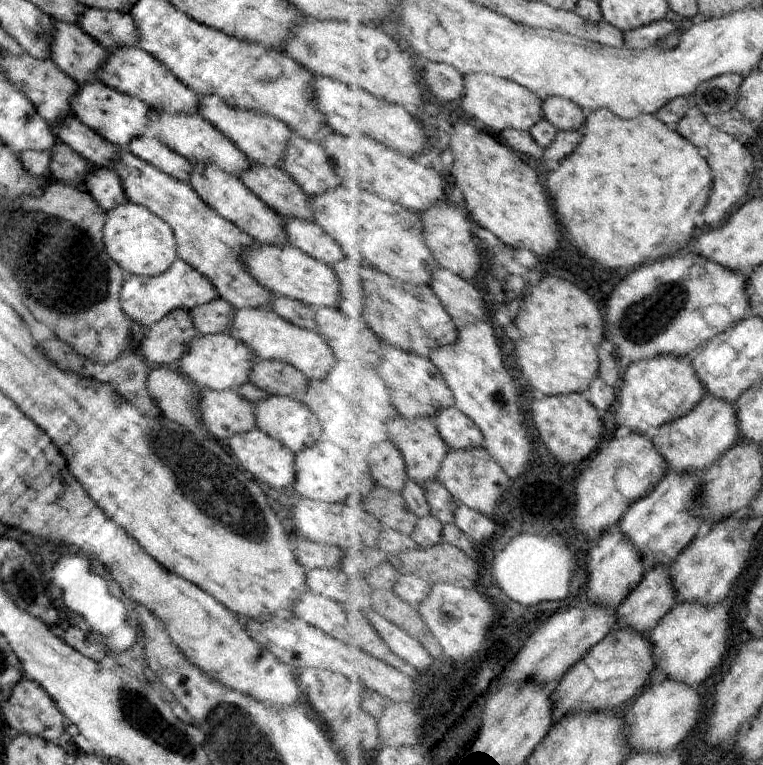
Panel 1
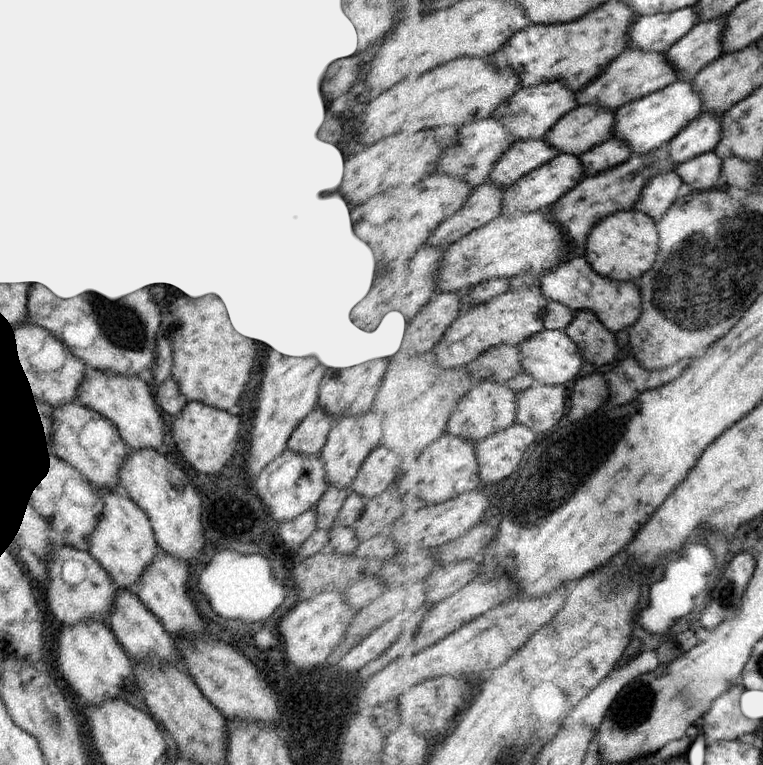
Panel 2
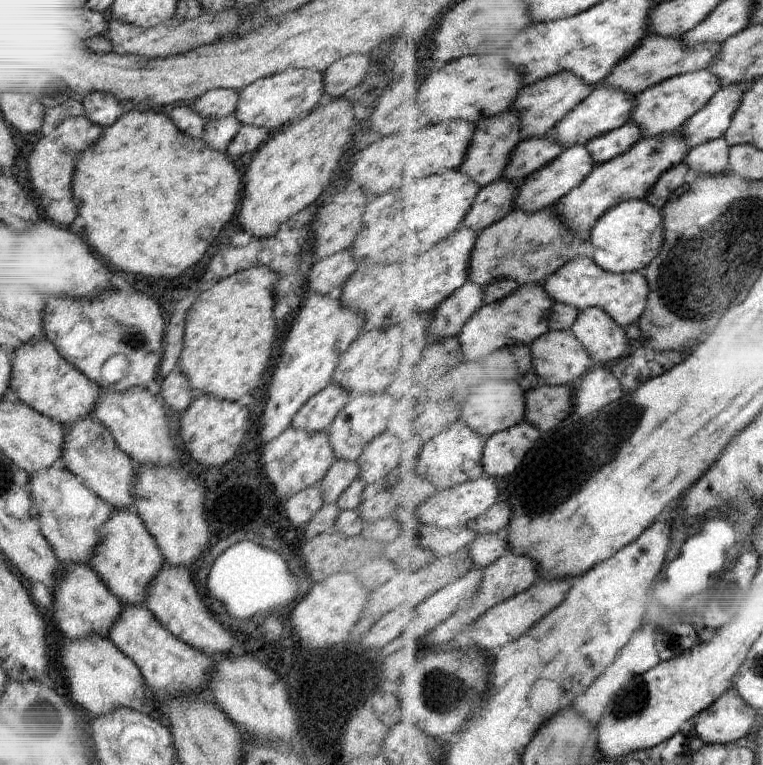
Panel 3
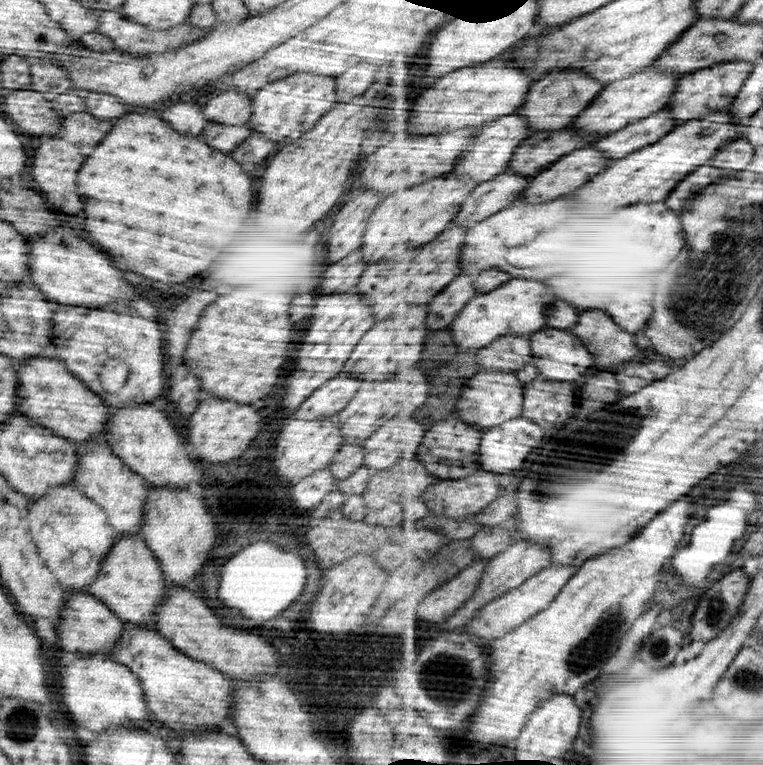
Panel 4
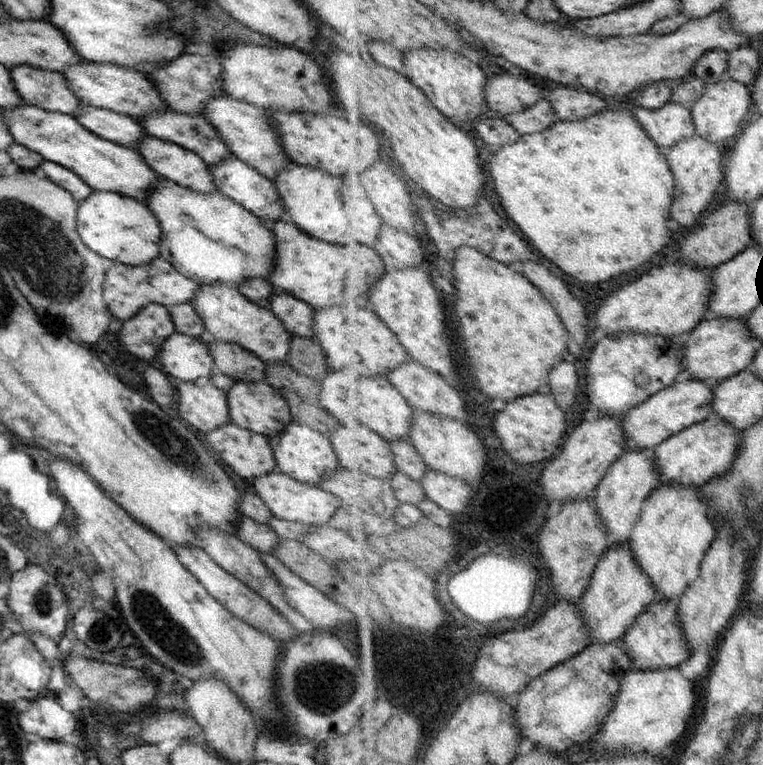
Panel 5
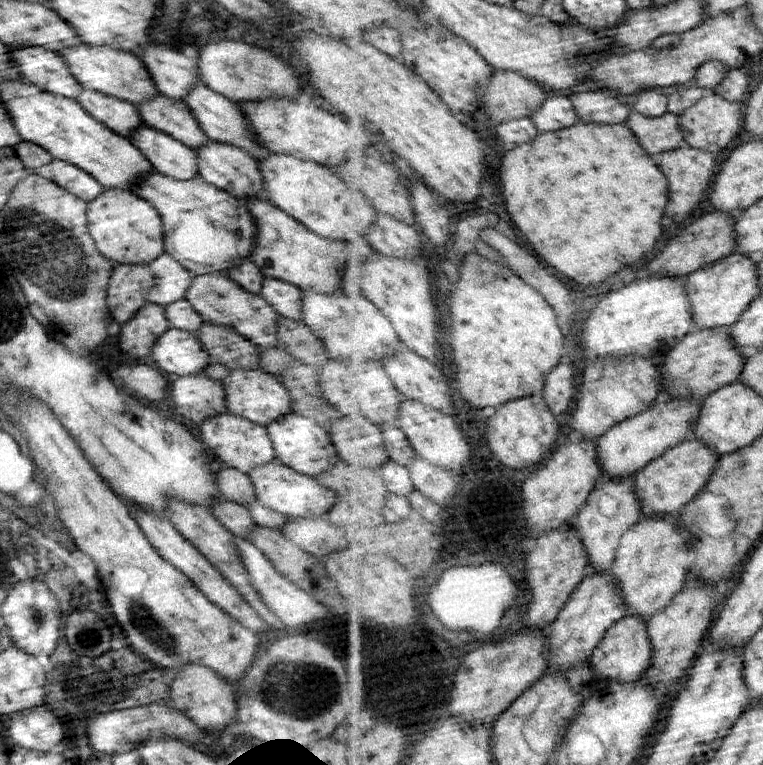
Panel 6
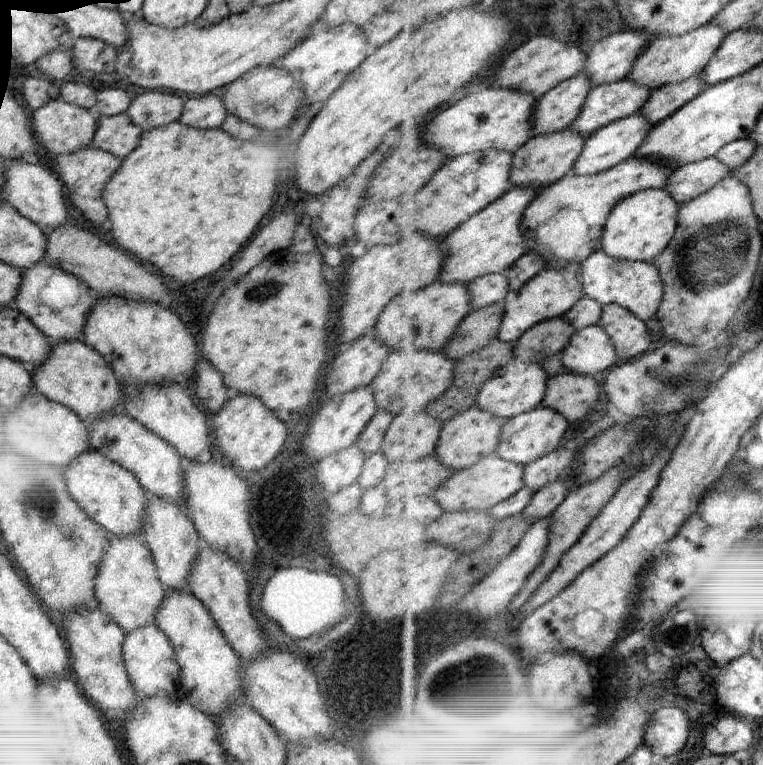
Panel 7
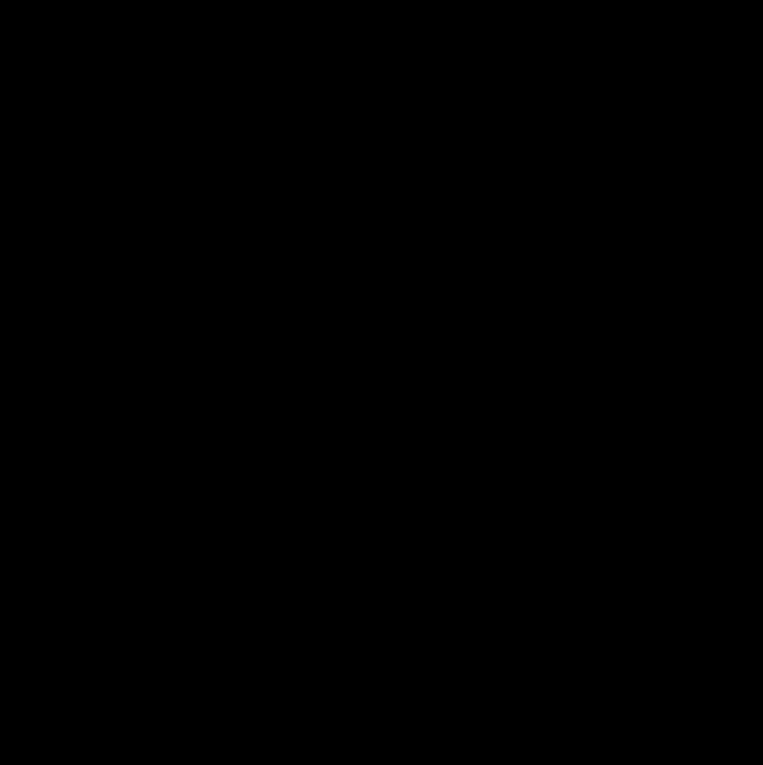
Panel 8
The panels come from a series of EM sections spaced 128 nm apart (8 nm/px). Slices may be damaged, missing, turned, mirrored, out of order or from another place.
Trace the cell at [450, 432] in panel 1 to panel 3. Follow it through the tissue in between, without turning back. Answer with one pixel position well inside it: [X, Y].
[317, 415]

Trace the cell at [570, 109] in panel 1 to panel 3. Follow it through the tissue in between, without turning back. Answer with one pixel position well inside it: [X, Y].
[217, 104]

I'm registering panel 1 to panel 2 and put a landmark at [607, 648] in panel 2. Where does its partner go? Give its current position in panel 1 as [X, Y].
[156, 645]

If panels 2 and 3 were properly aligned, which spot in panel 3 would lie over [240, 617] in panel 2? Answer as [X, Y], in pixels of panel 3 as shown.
[240, 605]

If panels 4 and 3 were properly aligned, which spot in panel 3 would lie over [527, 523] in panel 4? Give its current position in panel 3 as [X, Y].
[529, 524]

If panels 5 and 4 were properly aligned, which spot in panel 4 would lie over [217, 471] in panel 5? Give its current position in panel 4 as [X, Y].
[543, 468]

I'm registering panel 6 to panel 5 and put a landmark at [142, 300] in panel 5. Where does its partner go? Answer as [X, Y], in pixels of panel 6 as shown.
[146, 302]

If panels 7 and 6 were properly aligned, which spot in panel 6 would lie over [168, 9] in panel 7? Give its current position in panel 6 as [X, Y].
[594, 9]

